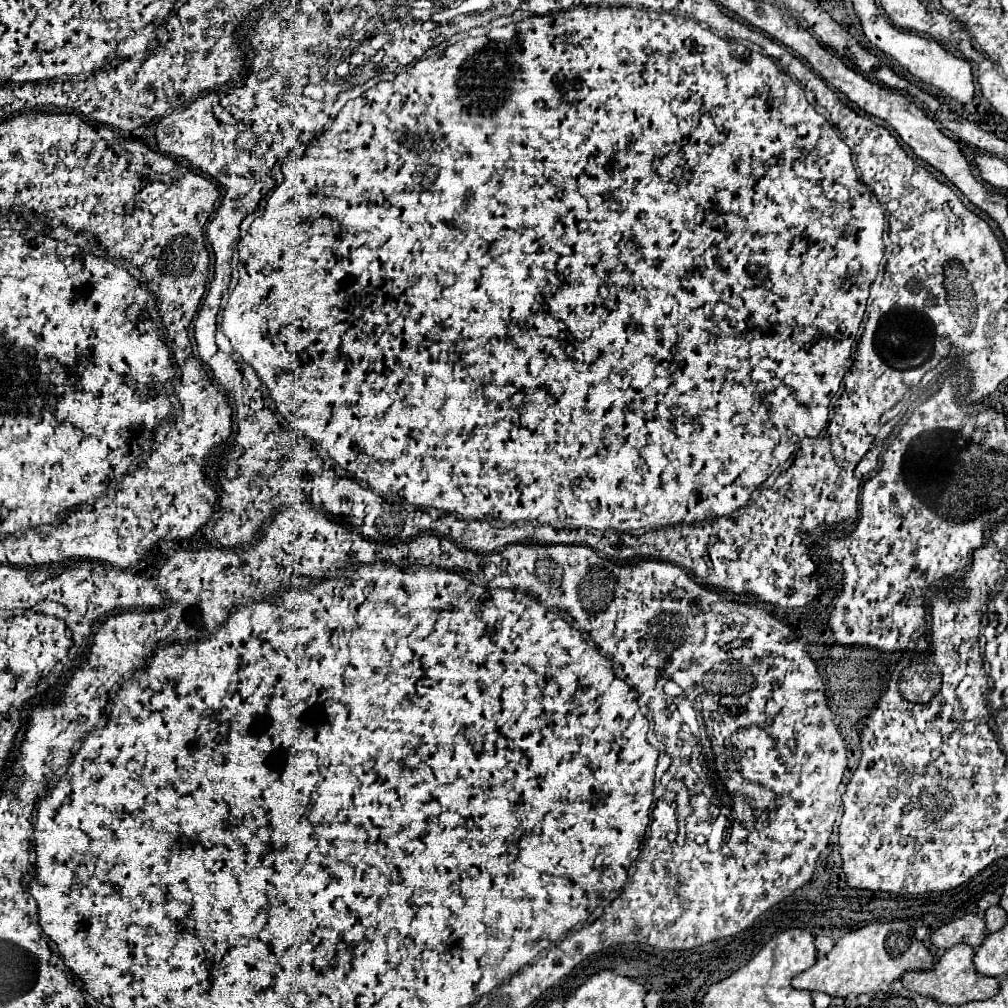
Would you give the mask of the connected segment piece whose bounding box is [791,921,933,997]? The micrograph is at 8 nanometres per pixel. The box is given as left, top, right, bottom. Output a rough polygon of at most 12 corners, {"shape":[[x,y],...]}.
{"shape":[[905,921],[841,937],[791,985],[831,997],[875,993],[933,967]]}

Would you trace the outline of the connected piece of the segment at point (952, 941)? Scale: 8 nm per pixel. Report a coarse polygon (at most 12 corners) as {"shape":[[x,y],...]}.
{"shape":[[965,915],[931,935],[935,949],[957,943],[979,947],[987,927],[983,917]]}

